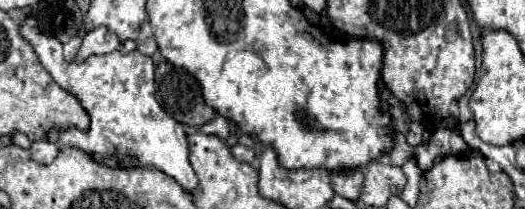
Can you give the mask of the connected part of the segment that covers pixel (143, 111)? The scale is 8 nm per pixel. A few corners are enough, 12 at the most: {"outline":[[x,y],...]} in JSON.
{"outline":[[34,18],[20,32],[90,116],[60,150],[132,156],[188,192],[188,132],[156,100],[138,50],[64,60]]}

